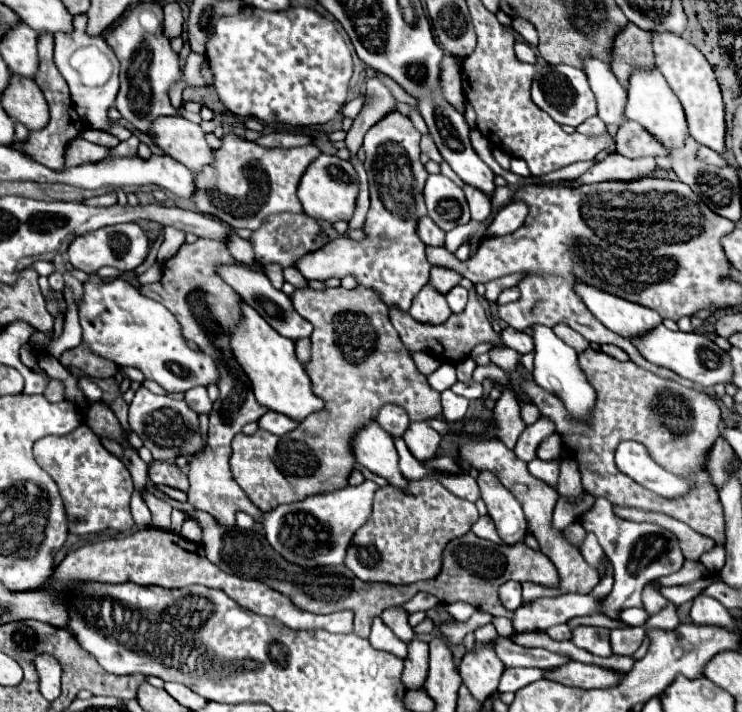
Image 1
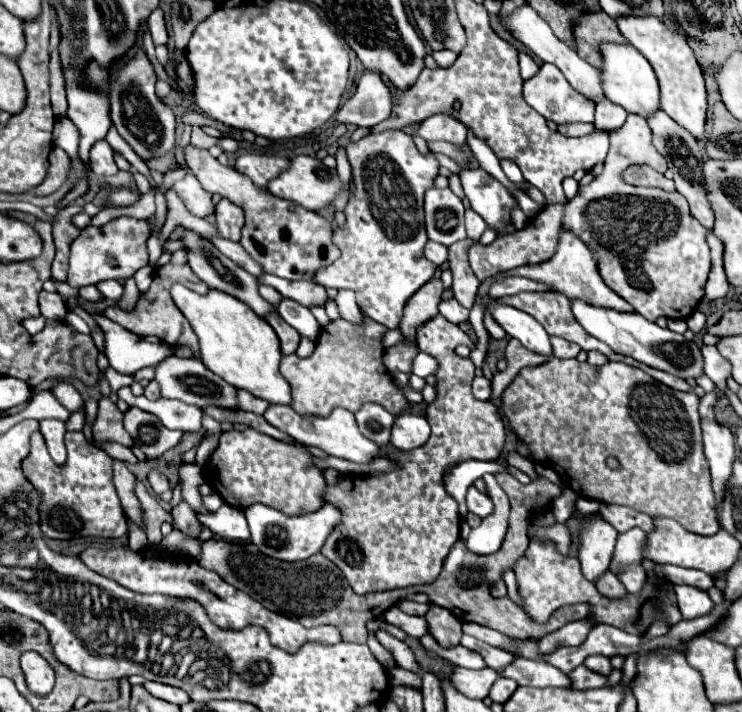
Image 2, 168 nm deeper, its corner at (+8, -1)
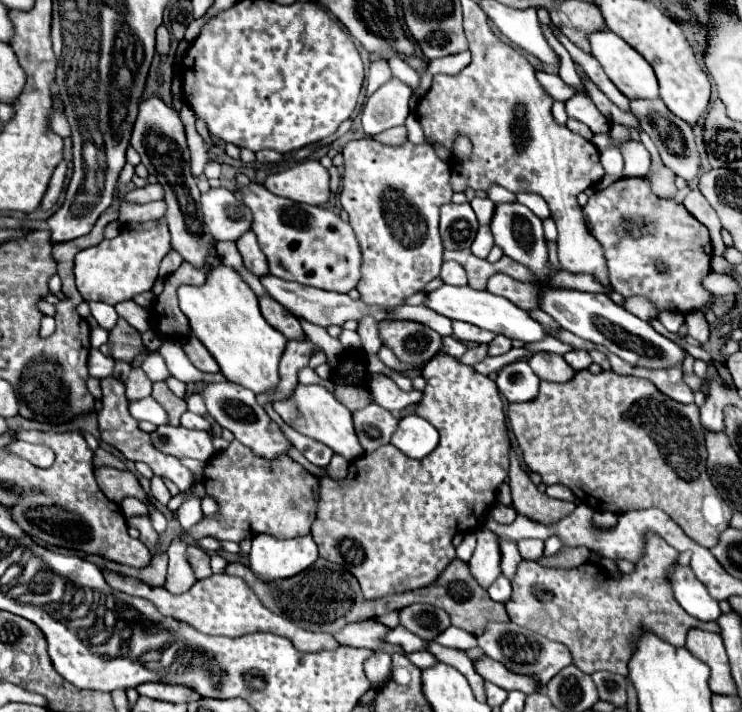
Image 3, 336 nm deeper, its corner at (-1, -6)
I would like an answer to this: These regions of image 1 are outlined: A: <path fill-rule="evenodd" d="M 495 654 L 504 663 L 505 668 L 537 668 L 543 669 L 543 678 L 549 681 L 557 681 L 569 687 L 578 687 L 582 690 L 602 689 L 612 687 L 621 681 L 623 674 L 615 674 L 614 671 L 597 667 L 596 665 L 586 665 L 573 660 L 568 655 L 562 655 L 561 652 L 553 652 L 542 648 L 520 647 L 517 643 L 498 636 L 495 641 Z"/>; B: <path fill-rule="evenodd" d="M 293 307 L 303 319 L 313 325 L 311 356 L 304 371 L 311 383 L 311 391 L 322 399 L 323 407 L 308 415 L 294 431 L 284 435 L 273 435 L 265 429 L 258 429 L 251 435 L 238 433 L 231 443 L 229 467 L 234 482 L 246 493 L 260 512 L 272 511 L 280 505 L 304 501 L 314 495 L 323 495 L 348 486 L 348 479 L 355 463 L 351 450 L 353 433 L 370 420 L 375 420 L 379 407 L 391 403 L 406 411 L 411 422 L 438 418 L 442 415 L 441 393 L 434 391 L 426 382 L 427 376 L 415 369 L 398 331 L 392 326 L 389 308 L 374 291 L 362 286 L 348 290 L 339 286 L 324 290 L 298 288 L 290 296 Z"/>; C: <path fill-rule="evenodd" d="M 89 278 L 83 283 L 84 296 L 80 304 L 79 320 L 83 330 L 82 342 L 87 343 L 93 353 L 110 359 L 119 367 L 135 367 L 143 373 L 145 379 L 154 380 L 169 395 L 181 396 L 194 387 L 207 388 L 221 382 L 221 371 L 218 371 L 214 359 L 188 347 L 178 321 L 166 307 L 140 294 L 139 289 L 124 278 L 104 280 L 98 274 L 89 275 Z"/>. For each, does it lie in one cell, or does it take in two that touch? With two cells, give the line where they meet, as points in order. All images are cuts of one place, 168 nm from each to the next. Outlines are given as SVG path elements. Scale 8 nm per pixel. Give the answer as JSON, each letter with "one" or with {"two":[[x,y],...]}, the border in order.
{"A":{"two":[[572,660],[554,668],[547,668],[544,671]]},"B":"one","C":"one"}

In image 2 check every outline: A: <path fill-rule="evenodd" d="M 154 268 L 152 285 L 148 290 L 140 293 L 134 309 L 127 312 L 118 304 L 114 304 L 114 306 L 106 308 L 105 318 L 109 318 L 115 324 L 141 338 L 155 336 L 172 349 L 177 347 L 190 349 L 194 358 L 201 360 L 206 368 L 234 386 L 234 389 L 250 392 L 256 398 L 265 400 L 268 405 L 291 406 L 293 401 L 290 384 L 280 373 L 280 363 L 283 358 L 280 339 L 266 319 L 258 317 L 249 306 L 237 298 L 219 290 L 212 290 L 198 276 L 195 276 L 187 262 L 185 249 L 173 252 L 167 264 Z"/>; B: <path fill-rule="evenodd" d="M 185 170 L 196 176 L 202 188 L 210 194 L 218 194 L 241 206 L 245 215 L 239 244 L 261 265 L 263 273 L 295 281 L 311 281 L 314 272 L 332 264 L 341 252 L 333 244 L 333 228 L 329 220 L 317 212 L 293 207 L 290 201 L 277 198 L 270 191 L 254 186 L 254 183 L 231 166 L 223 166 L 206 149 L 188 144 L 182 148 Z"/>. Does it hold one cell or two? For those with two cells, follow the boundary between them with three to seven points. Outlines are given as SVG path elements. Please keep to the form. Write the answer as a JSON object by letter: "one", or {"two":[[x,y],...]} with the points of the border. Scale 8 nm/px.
{"A":{"two":[[210,289],[200,294],[181,283],[170,288],[173,302],[198,340],[202,360]]},"B":"one"}

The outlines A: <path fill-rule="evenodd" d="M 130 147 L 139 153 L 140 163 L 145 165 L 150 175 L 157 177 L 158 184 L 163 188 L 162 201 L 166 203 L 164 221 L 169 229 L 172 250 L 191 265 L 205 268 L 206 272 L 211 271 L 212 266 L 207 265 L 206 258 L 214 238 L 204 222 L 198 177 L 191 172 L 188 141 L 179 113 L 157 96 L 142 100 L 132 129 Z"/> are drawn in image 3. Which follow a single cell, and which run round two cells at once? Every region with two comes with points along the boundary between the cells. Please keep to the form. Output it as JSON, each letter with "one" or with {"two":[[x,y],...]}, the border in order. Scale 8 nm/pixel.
{"A":"one"}

